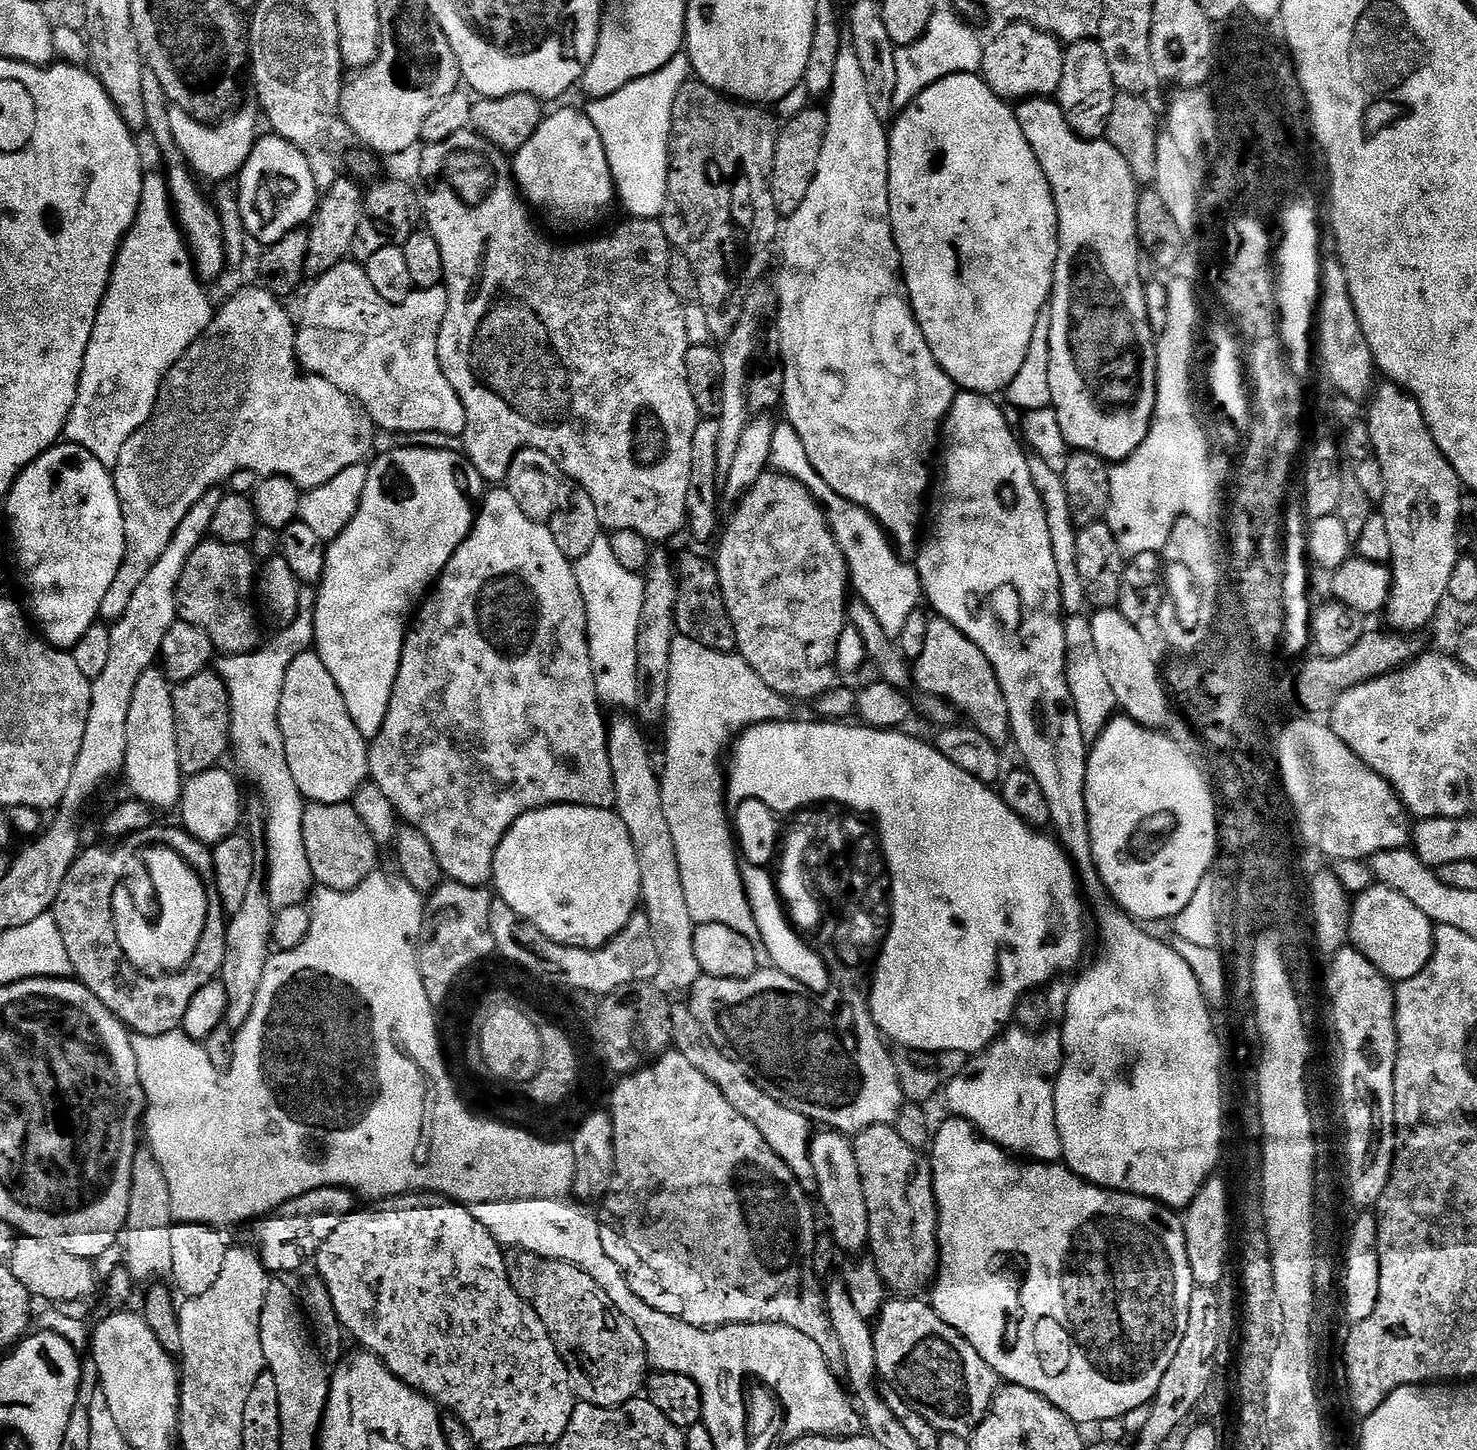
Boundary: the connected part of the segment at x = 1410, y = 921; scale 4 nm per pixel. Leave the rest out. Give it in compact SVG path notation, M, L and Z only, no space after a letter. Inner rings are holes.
M1373 886L1370 890L1359 893L1354 904L1351 943L1389 981L1409 980L1427 966L1436 944L1436 933L1432 920L1426 918L1418 906L1413 906L1407 898L1402 898L1402 894L1383 886Z

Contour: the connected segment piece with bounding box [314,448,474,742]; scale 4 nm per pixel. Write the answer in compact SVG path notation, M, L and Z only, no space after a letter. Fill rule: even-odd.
M396 448L393 452L378 457L376 461L373 459L368 469L368 482L366 490L363 491L358 514L354 516L350 526L346 526L346 530L342 530L340 537L327 545L326 570L318 585L316 598L316 642L314 651L322 658L326 670L330 670L334 682L338 682L338 690L342 690L346 710L350 710L350 718L354 718L354 726L358 726L358 734L362 734L364 739L369 742L375 740L376 735L382 730L382 724L386 722L400 670L404 638L408 635L410 621L422 601L427 597L430 589L444 575L452 555L462 546L462 542L472 531L474 508L472 512L472 500L468 497L467 490L464 489L464 464L466 468L466 460L459 451L457 452L447 452L444 448Z

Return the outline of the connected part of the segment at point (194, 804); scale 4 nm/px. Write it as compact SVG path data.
M217 766L185 779L178 805L181 820L179 823L184 831L198 838L198 842L215 846L241 831L240 823L244 820L244 796L240 793L239 782L236 781L237 773L233 772L227 772L224 766Z

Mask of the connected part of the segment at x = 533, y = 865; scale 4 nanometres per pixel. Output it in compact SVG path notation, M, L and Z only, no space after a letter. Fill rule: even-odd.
M553 804L551 808L538 808L535 812L528 812L502 838L494 858L494 870L491 883L496 884L494 892L499 899L514 910L526 922L538 926L546 938L559 944L574 946L575 948L603 948L613 940L632 919L633 912L637 911L640 899L640 875L638 874L638 854L634 854L634 842L630 842L630 830L626 830L626 822L614 810L607 808L583 808L577 804Z

